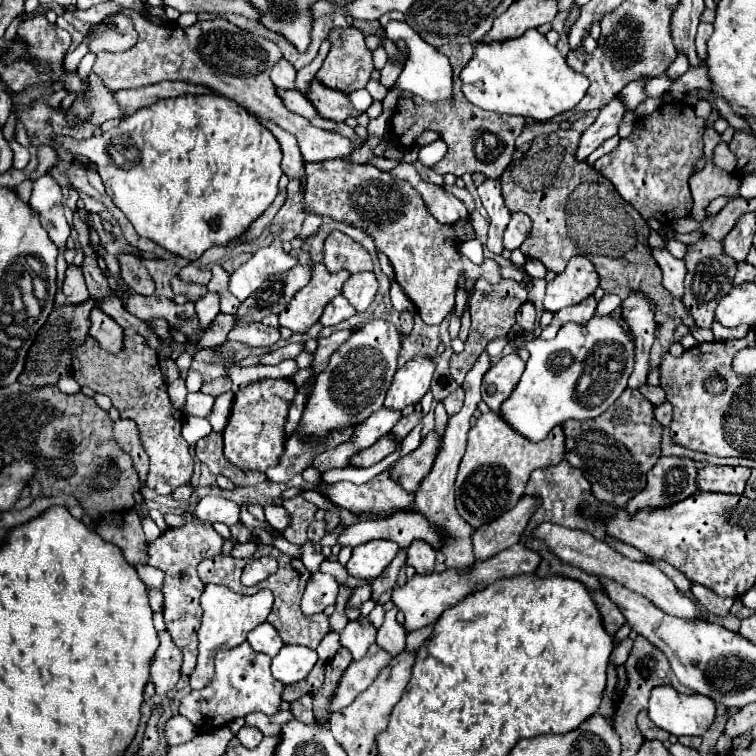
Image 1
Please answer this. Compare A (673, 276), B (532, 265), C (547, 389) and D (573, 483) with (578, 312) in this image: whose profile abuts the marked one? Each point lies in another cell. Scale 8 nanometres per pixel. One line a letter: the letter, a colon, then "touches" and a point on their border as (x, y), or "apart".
A: apart
B: apart
C: touches (566, 324)
D: apart

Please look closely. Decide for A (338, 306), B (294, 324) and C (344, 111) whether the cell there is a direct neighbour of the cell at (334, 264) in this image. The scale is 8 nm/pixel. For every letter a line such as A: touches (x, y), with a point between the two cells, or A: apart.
A: apart
B: touches (336, 271)
C: apart

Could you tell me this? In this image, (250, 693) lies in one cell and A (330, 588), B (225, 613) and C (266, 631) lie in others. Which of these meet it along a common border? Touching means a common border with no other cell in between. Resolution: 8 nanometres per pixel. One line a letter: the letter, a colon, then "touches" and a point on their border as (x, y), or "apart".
A: apart
B: touches (214, 664)
C: touches (258, 651)

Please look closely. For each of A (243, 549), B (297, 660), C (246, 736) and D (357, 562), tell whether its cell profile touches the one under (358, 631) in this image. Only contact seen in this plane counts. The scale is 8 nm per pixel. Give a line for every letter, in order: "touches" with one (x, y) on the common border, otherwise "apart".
A: apart
B: apart
C: apart
D: apart

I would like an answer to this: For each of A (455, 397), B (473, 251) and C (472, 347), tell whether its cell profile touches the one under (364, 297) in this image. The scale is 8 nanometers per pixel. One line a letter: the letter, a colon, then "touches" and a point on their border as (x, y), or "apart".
A: apart
B: apart
C: apart

